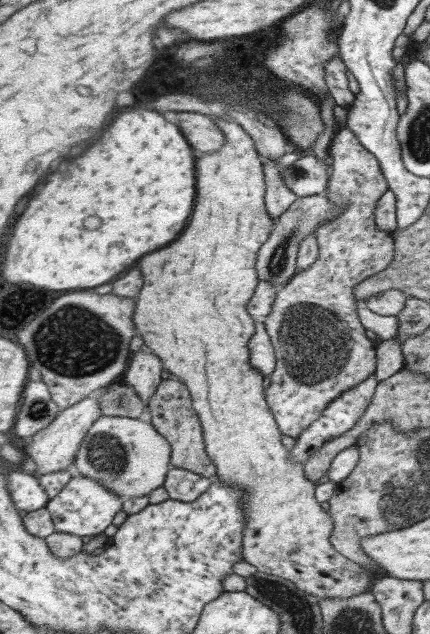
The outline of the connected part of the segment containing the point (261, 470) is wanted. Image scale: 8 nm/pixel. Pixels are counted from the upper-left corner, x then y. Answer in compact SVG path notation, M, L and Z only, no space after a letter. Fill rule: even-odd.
M230 116L223 119L218 117L215 118L215 121L219 123L220 129L226 135L226 144L218 152L204 154L196 162L196 166L198 166L198 196L196 196L196 210L192 214L192 222L188 222L188 228L184 230L184 234L176 242L172 242L172 246L166 246L164 250L158 250L158 252L152 252L152 254L148 254L148 256L144 256L140 260L140 270L144 274L145 283L136 298L135 325L137 326L138 334L144 340L144 347L152 350L152 353L156 353L162 359L165 370L172 377L180 379L191 392L193 406L204 426L203 434L208 454L211 455L217 466L216 479L219 482L224 482L224 484L232 484L232 486L248 490L248 497L246 497L245 504L243 504L248 519L248 528L244 529L244 561L256 566L260 572L286 578L290 582L294 582L300 590L304 590L308 594L314 594L314 596L319 598L340 598L340 600L352 598L352 596L368 592L368 586L370 586L368 569L336 550L334 543L331 541L334 519L332 519L328 511L326 512L322 508L322 504L316 500L317 484L308 479L305 465L300 463L300 461L296 461L296 459L292 459L290 450L282 444L283 432L280 431L279 422L272 413L265 395L264 375L260 370L254 370L250 366L250 348L248 348L248 344L250 344L252 336L256 334L256 326L254 326L253 316L248 310L248 304L251 304L252 297L255 296L256 289L259 288L258 256L260 249L263 248L265 242L275 230L275 219L272 218L266 202L267 181L265 167L262 166L263 158L256 148L255 139L234 118Z

